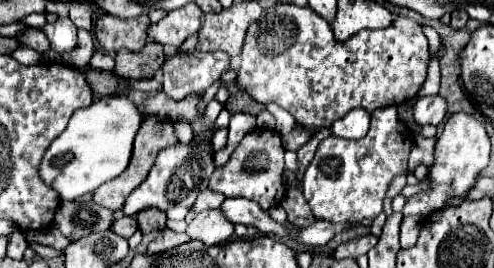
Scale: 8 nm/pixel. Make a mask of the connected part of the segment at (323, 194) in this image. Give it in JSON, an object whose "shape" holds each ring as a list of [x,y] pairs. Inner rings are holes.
{"shape":[[[383,107],[373,111],[369,133],[363,139],[323,139],[301,181],[301,191],[315,219],[333,223],[375,219],[383,211],[383,199],[391,181],[407,171],[407,157],[411,147],[413,133],[405,123],[399,121],[397,107]]]}

